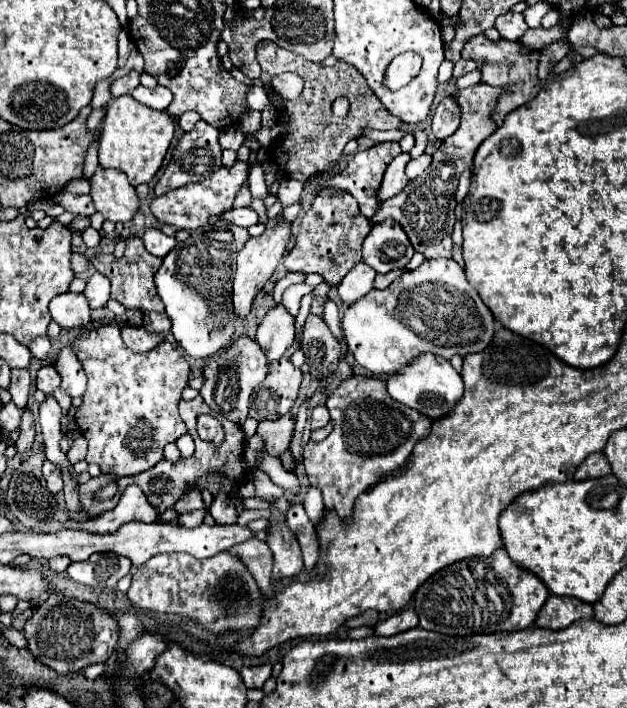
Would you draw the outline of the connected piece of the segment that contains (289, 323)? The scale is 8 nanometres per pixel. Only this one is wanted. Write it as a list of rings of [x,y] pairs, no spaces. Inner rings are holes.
[[[279,303],[265,315],[261,325],[257,327],[255,341],[261,345],[269,361],[281,359],[287,347],[293,343],[295,339],[293,323],[295,323],[295,317],[285,309],[283,303]]]

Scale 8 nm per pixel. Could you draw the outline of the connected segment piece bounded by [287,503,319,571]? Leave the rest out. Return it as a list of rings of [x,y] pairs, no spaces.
[[[295,503],[289,507],[287,511],[287,523],[291,527],[291,531],[297,535],[301,551],[303,551],[303,561],[305,561],[305,569],[313,569],[317,565],[317,557],[319,557],[319,543],[317,543],[317,535],[315,535],[315,527],[309,521],[305,509],[301,503]]]

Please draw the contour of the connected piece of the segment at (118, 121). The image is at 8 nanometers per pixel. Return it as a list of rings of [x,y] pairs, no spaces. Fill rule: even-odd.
[[[131,95],[111,99],[107,105],[107,115],[103,119],[103,131],[99,139],[99,165],[105,169],[111,167],[123,171],[133,187],[149,183],[163,163],[173,133],[175,123],[167,113],[153,111],[133,101]]]

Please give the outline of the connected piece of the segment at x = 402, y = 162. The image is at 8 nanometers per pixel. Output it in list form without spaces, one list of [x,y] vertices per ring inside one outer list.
[[[401,153],[399,157],[395,157],[389,167],[387,167],[387,173],[383,177],[383,183],[381,183],[381,193],[377,197],[381,197],[381,201],[387,201],[391,199],[393,195],[397,195],[407,183],[407,175],[405,175],[405,165],[409,163],[409,153]]]

